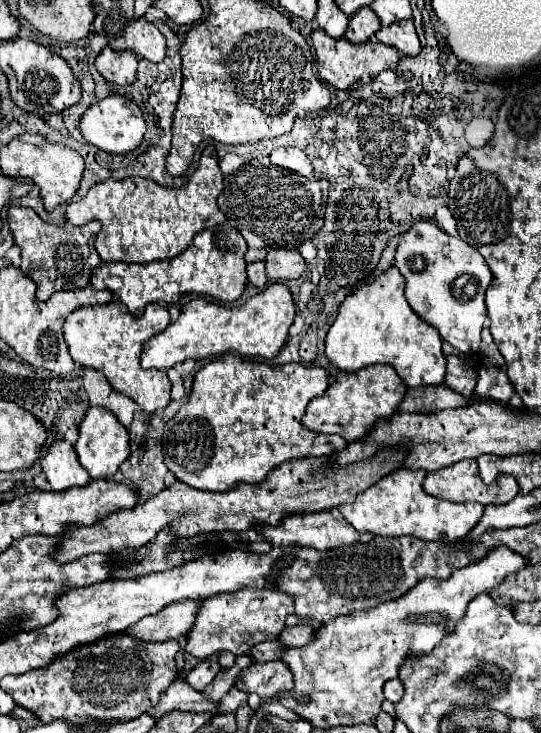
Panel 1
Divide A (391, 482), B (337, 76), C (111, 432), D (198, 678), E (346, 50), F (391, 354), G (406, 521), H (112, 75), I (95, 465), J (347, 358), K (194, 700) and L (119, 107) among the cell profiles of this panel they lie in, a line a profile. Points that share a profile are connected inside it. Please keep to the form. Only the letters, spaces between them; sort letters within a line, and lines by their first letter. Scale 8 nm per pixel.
A G
B E
C I
D
F J
H
K
L

